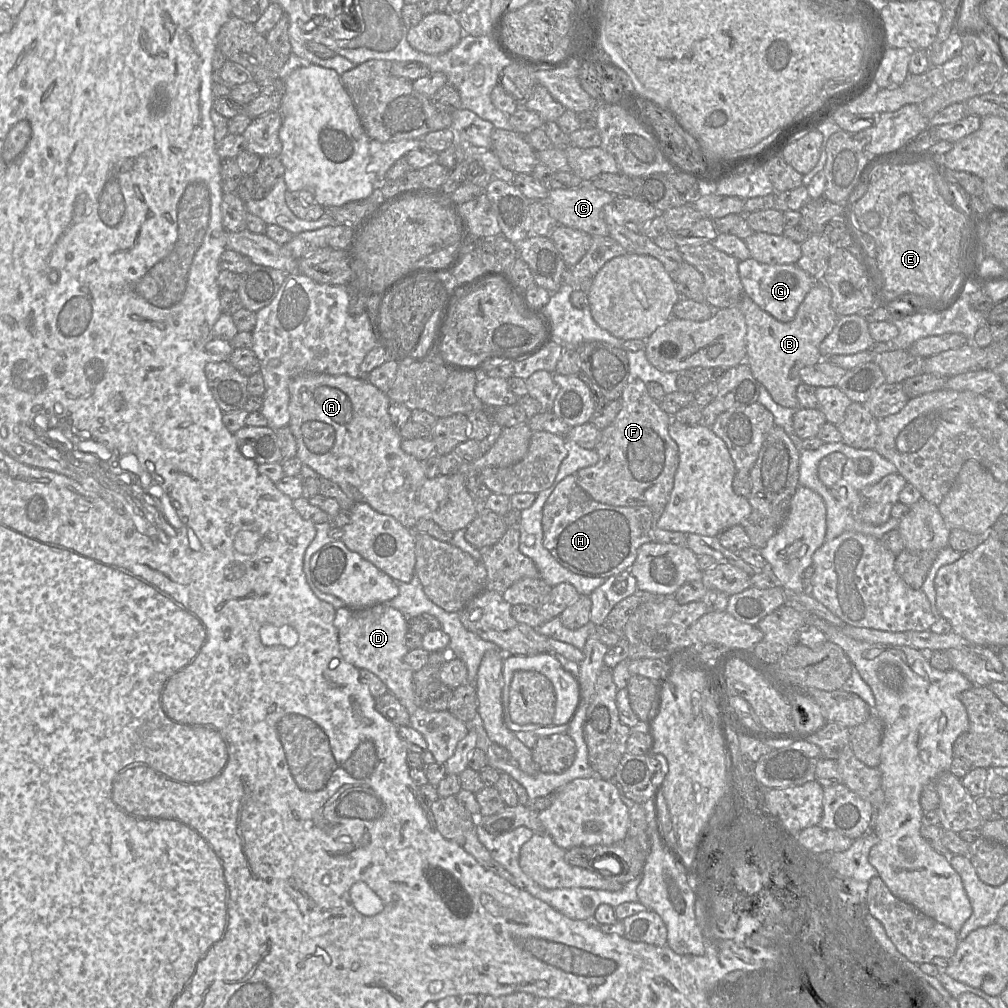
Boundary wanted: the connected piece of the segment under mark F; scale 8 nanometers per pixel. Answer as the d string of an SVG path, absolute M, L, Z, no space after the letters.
M631 379L619 400L621 407L617 416L601 431L595 446L597 463L578 470L575 473L576 482L592 499L600 503L649 507L654 513L653 541L686 546L687 534L656 526L669 500L679 463L678 446L669 434L672 416L661 409L659 402L650 395L647 384L640 379Z

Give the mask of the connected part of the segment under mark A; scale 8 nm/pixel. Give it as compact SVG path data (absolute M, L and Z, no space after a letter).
M302 373L291 380L288 426L296 441L296 457L319 476L335 482L355 503L367 503L377 512L392 516L408 529L412 529L419 520L433 521L443 530L452 533L466 529L480 508L467 489L468 474L479 474L486 467L509 467L522 460L528 451L532 435L528 424L503 428L492 448L474 462L464 465L462 471L428 478L423 462L401 449L402 438L390 418L390 400L387 394L365 377Z

